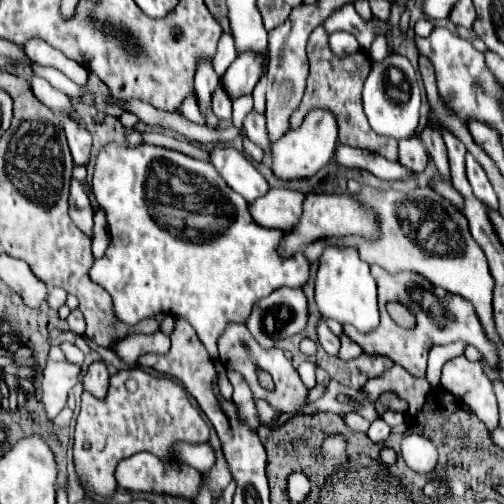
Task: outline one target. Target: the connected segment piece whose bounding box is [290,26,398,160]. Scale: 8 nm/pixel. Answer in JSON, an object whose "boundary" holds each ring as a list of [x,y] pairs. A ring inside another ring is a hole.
{"boundary":[[[318,26],[308,40],[308,62],[310,62],[310,72],[308,72],[308,82],[306,82],[306,90],[304,90],[304,98],[300,102],[300,106],[294,110],[292,118],[290,118],[290,126],[296,128],[302,124],[304,116],[308,110],[312,108],[328,108],[336,114],[338,118],[338,138],[342,144],[348,146],[356,146],[356,148],[368,148],[388,160],[394,160],[398,154],[398,142],[394,138],[384,138],[380,134],[376,134],[370,126],[368,120],[364,118],[364,108],[360,106],[360,94],[362,94],[362,82],[366,80],[368,72],[370,72],[370,58],[364,50],[344,56],[344,58],[336,58],[330,48],[328,48],[328,34],[326,30],[322,30],[322,26]]]}

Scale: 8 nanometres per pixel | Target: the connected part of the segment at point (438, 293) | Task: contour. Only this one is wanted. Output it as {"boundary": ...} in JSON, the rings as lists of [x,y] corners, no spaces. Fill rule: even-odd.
{"boundary":[[[370,266],[372,276],[376,278],[378,284],[378,304],[380,304],[380,326],[368,334],[360,334],[352,326],[344,326],[344,332],[358,342],[364,352],[368,354],[384,354],[390,356],[396,364],[404,366],[410,374],[414,376],[424,376],[426,374],[426,360],[428,360],[428,350],[436,344],[450,344],[456,340],[466,340],[474,348],[482,352],[482,360],[490,368],[496,366],[496,346],[488,342],[484,334],[484,326],[480,326],[480,318],[476,318],[476,310],[472,310],[472,304],[466,298],[460,298],[456,294],[448,294],[448,290],[440,290],[440,286],[432,286],[424,276],[416,276],[414,272],[400,272],[400,274],[390,274],[382,266]],[[388,302],[400,302],[406,304],[408,310],[416,316],[416,330],[406,330],[400,328],[390,314],[386,312]]]}

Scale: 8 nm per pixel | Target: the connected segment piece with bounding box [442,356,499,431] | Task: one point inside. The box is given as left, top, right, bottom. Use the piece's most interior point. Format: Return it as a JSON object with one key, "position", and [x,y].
{"position":[464,378]}

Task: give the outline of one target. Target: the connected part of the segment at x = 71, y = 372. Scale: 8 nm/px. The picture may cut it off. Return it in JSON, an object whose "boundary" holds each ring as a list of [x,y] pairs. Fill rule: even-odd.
{"boundary":[[[48,362],[42,378],[42,402],[48,418],[56,418],[56,414],[66,406],[68,388],[72,388],[78,380],[80,366],[70,362]]]}

